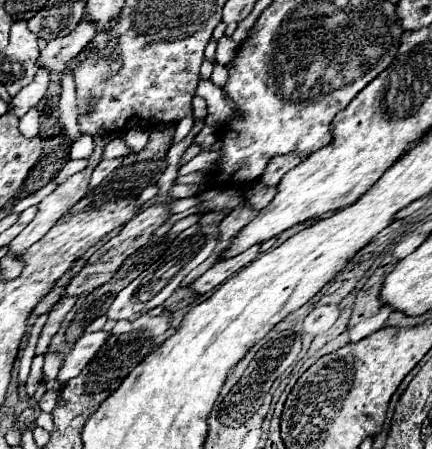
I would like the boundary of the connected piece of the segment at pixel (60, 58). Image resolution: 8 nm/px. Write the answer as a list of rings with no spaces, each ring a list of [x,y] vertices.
[[[84,19],[80,21],[80,25],[76,25],[76,29],[72,29],[72,33],[68,33],[68,37],[50,41],[40,57],[38,57],[38,65],[46,65],[50,71],[60,71],[64,67],[66,61],[74,59],[82,47],[92,41],[96,35],[96,25],[92,25],[92,21]]]

